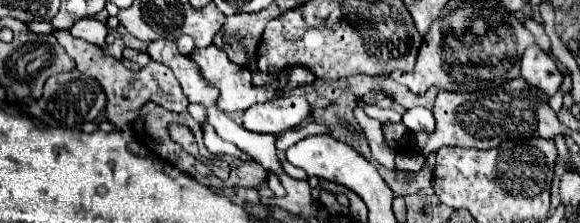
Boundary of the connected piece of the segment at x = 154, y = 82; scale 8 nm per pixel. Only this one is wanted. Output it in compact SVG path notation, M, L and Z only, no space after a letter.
M57 30L57 32L53 32L53 36L67 50L67 54L77 62L77 70L81 74L93 76L103 86L103 92L107 94L107 106L105 106L107 120L113 122L117 126L117 130L127 130L131 126L131 122L139 116L139 106L143 106L143 102L149 102L149 100L153 100L155 104L159 104L171 112L187 110L189 100L183 94L175 74L167 66L163 66L159 62L149 62L139 72L133 72L133 70L125 68L123 62L107 56L99 46L79 40L79 38L71 36L67 30Z

